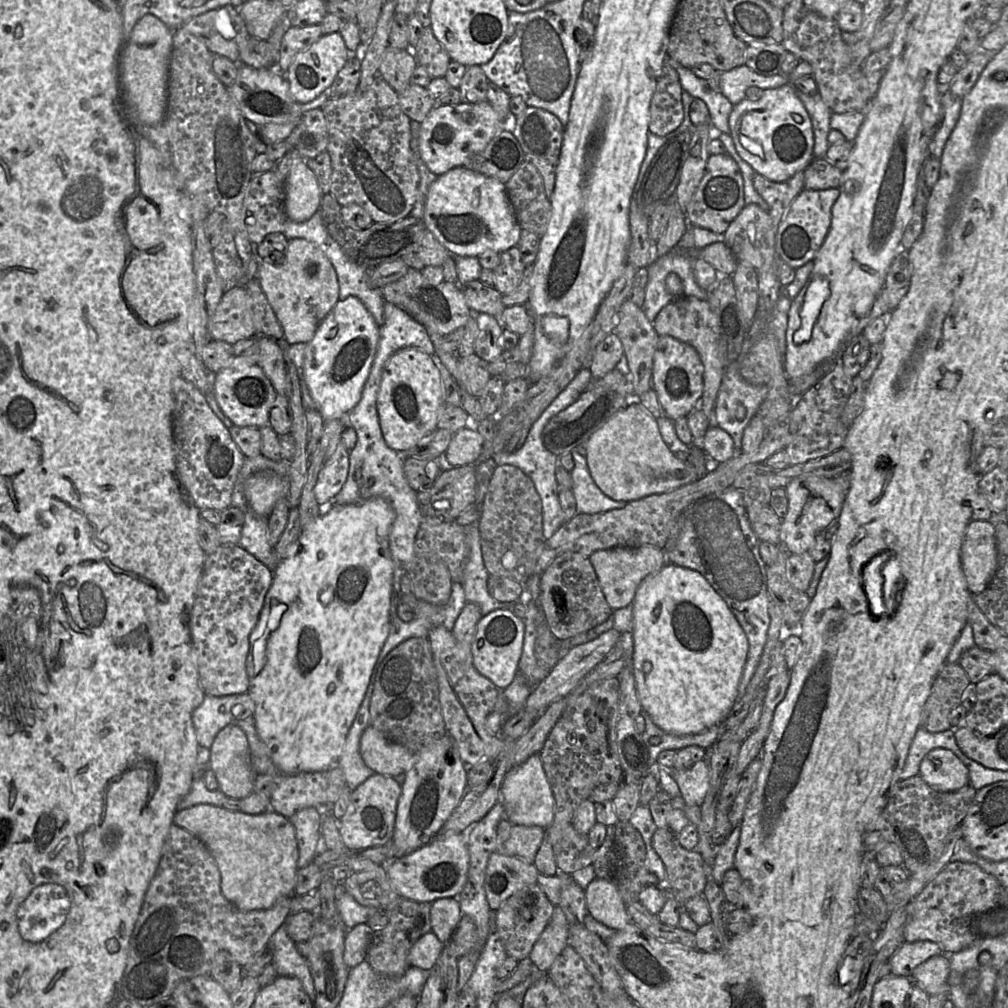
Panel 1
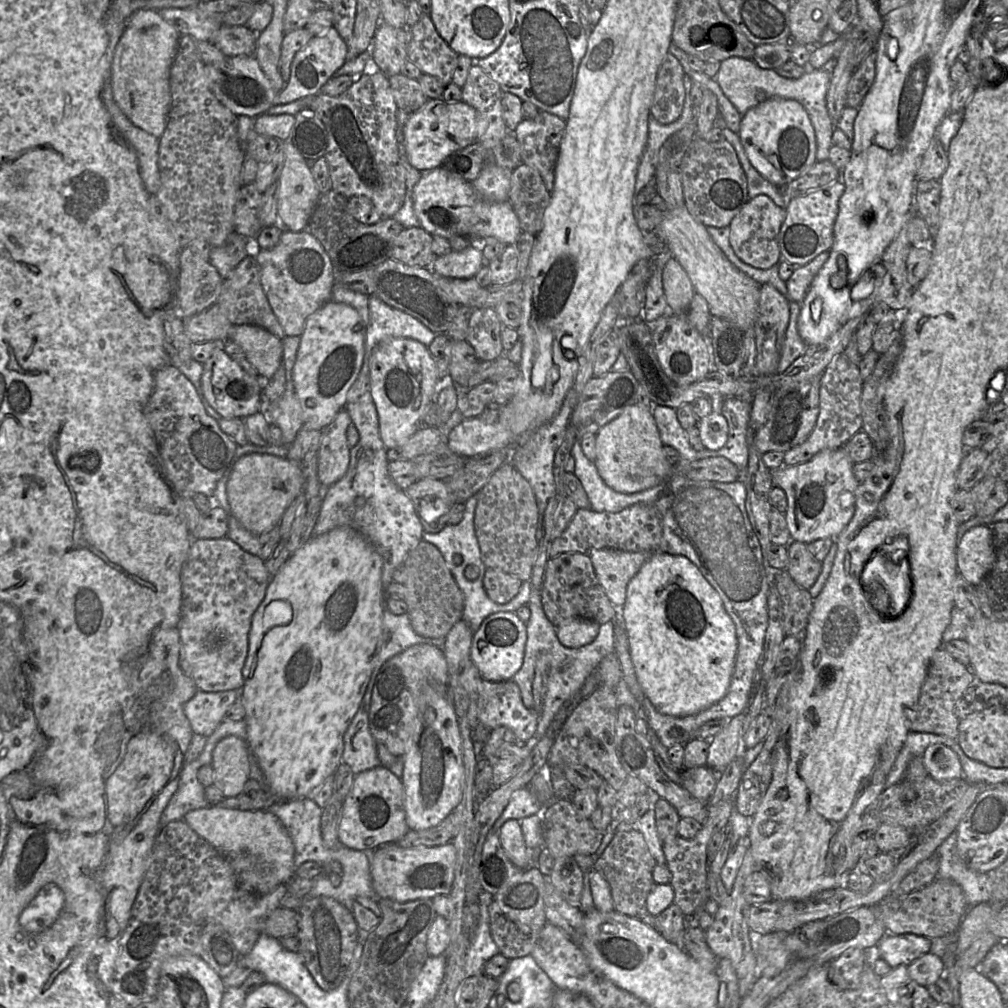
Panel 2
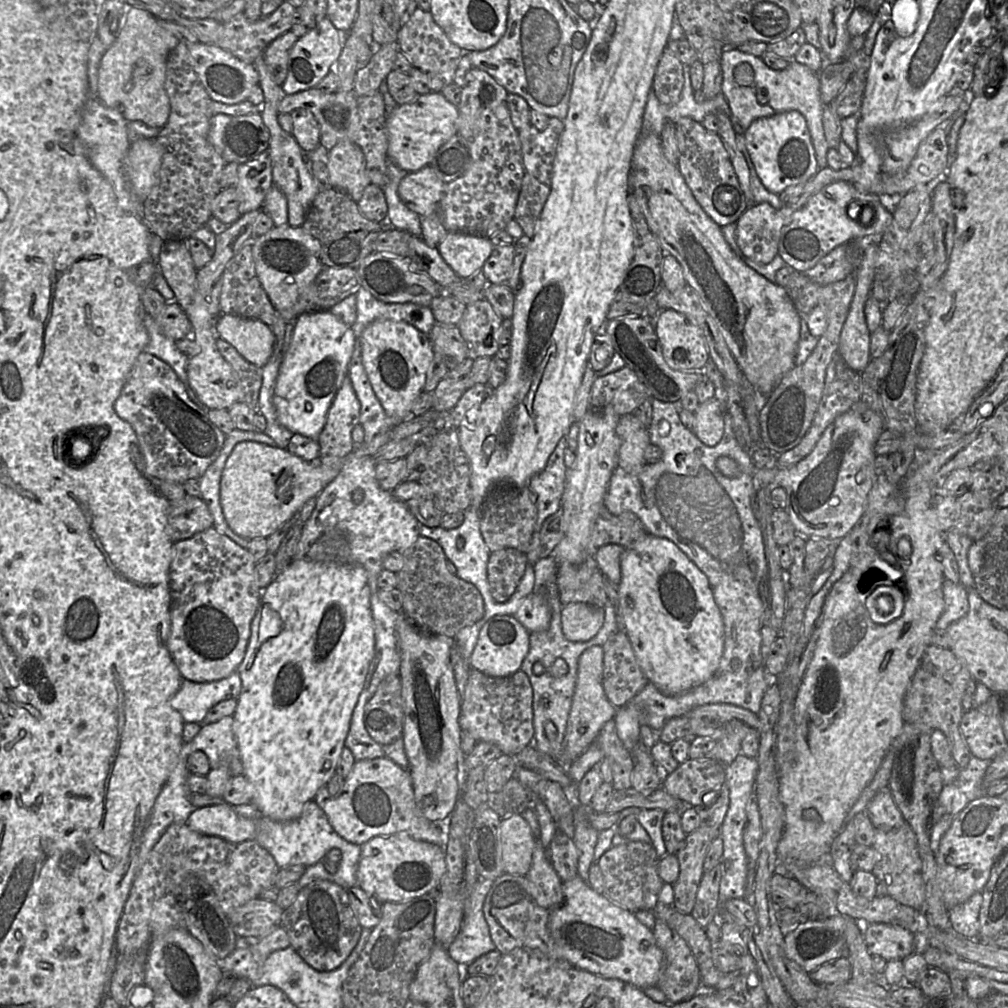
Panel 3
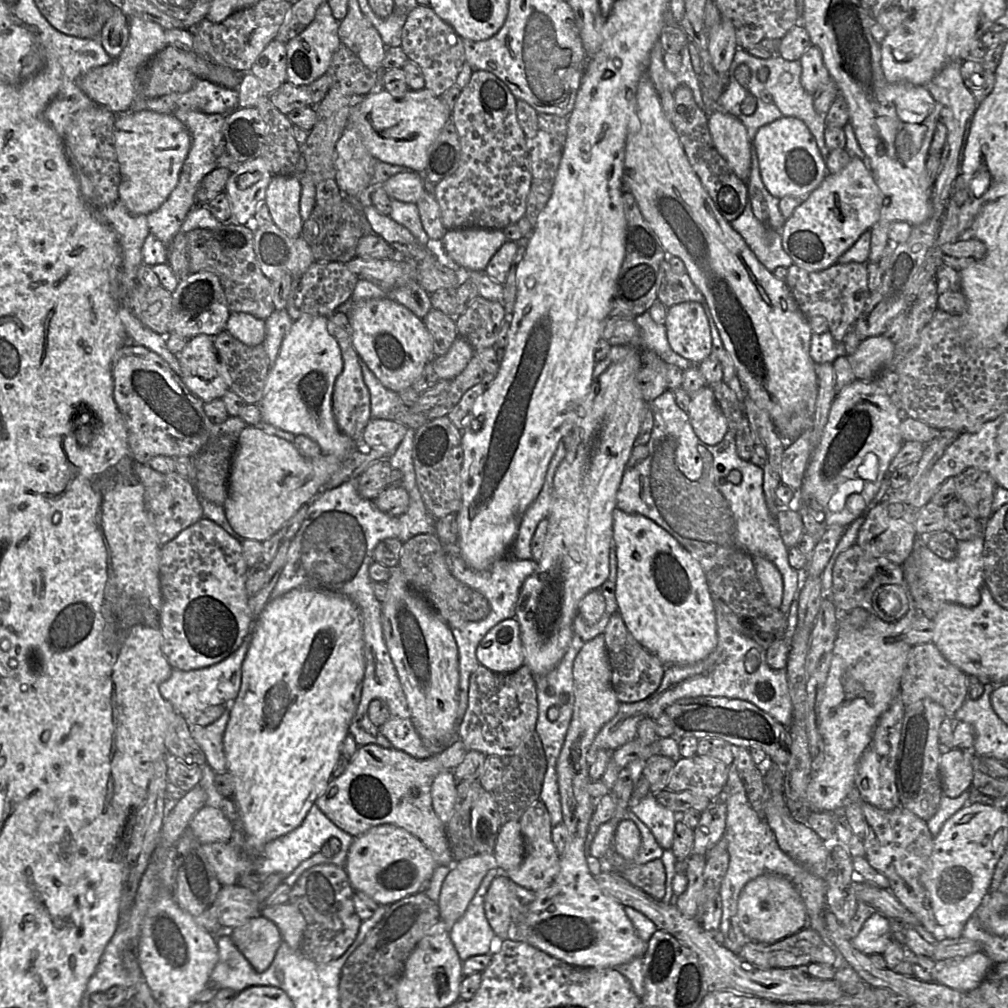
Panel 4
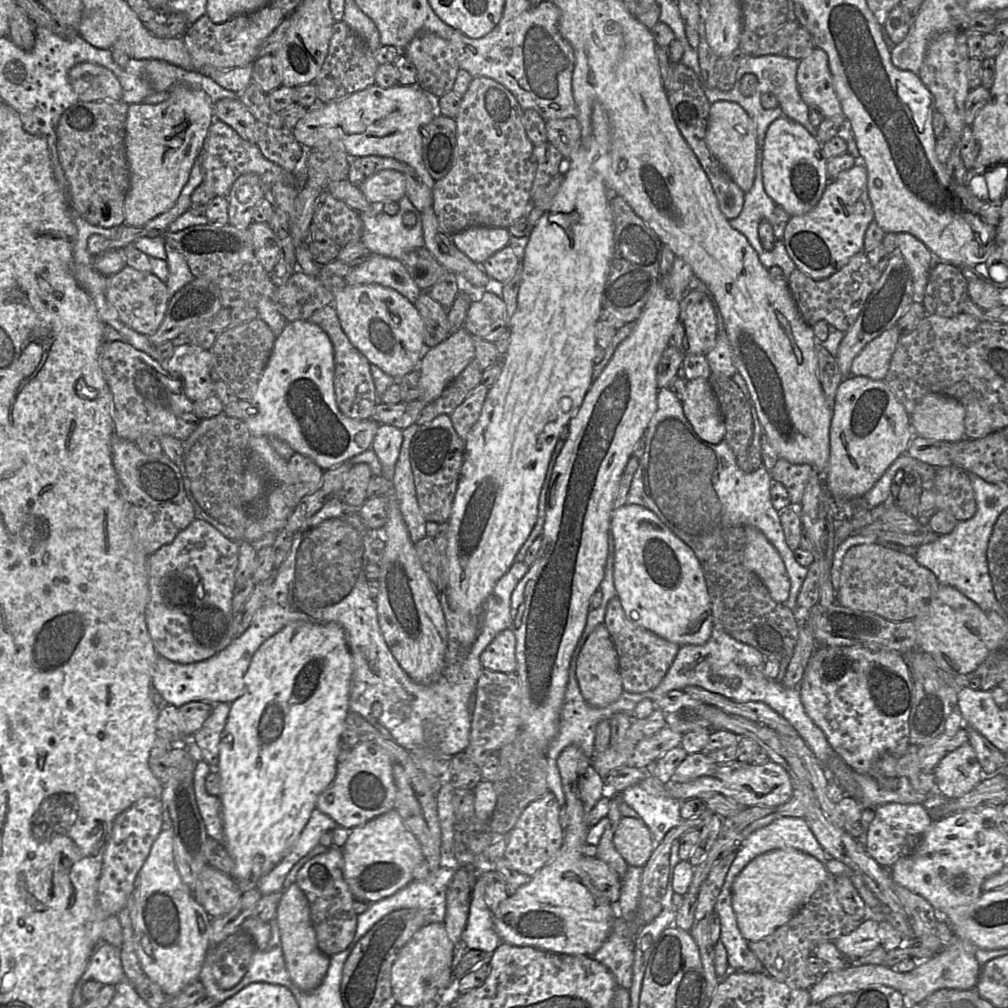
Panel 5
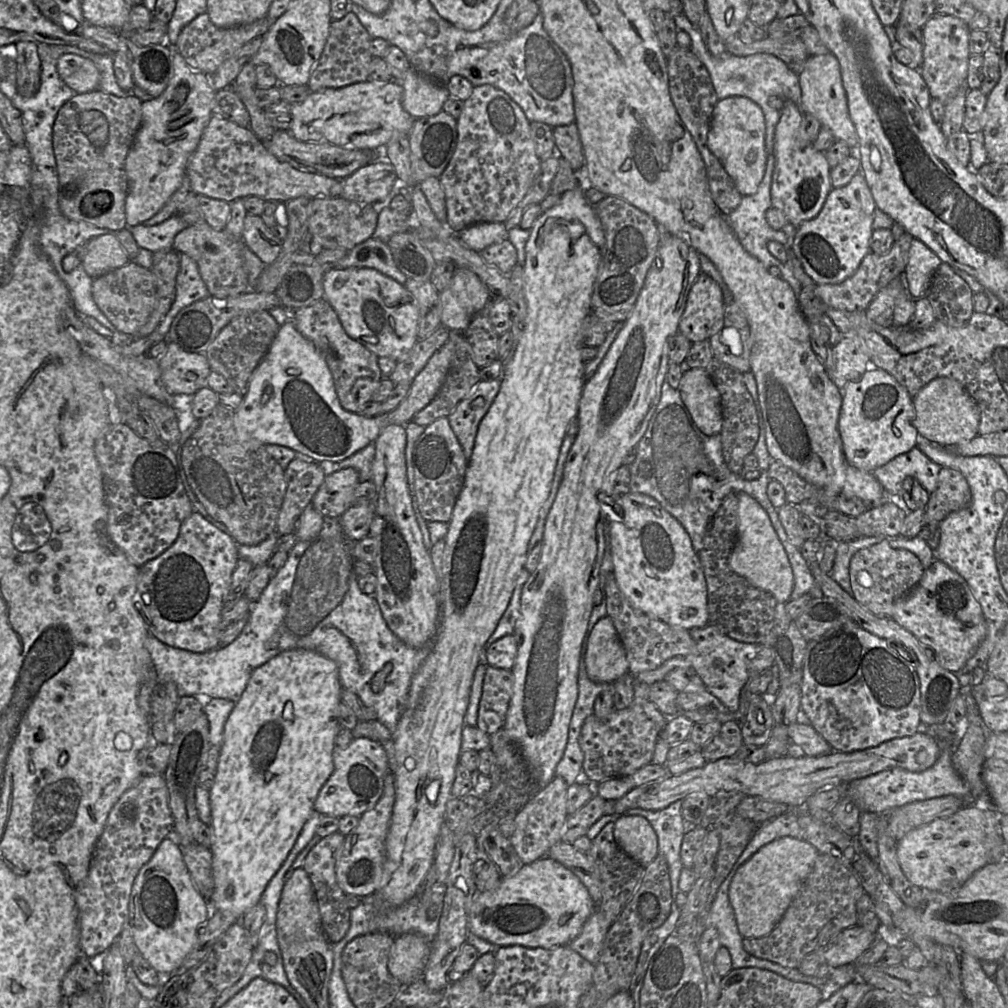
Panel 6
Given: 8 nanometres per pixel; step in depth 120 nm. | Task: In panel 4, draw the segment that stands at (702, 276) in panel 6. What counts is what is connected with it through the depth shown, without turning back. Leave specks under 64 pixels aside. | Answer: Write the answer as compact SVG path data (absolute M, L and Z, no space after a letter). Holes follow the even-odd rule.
M688 301L669 307L664 325L669 345L680 356L698 365L710 355L711 330L700 303Z

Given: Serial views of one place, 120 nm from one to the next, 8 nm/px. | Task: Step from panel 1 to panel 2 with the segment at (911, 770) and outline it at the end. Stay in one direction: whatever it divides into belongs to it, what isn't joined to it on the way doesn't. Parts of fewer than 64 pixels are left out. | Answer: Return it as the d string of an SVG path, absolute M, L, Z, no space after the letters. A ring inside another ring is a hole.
M909 731L905 742L898 753L895 762L887 776L886 787L900 782L906 773L909 762L915 756L923 756L925 749L935 743L941 743L951 748L956 754L963 754L956 739L927 733Z

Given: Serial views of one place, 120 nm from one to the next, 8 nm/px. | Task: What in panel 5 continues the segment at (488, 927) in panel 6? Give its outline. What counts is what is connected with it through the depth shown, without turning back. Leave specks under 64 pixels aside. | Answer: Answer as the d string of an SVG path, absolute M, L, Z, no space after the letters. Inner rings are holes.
M575 745L565 747L557 758L557 767L569 816L561 848L554 859L537 871L528 883L519 887L513 895L508 896L500 903L492 913L493 923L501 942L507 944L530 946L557 954L592 956L607 939L618 914L617 908L601 896L586 873L580 868L587 832L590 829L588 815L598 800L607 793L603 779L591 765L591 760L582 753L579 747Z

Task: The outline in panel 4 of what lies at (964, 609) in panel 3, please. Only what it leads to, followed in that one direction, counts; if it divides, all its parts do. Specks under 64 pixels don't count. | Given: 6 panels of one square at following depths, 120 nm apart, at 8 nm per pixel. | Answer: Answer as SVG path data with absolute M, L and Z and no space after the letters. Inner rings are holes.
M984 534L970 540L959 540L956 556L952 560L945 560L932 552L916 535L914 551L901 566L908 593L920 614L933 620L944 603L956 603L965 607L975 607L980 603L980 589L986 584L983 546Z

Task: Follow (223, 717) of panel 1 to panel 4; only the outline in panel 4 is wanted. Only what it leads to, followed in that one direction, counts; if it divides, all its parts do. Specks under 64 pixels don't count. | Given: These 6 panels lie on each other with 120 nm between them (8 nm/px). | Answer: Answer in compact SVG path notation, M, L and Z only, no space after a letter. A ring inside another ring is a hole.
M251 632L235 652L210 667L192 671L173 669L170 676L160 684L162 697L181 715L190 715L211 705L233 703L241 687L242 666L250 642Z

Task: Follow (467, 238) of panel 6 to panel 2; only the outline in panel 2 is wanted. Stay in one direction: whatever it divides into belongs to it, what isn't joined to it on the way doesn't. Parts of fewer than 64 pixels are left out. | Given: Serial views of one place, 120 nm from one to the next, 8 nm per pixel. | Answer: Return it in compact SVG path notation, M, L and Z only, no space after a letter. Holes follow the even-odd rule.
M467 246L463 250L452 250L435 258L433 271L438 276L468 279L475 278L485 264L482 247Z

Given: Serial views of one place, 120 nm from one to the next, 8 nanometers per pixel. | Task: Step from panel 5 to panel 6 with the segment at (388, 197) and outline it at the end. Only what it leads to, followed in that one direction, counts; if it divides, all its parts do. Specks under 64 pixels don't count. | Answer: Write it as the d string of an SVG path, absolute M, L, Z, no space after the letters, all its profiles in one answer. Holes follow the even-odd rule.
M371 161L341 180L340 197L353 202L373 204L382 201L392 190L398 177L388 161Z

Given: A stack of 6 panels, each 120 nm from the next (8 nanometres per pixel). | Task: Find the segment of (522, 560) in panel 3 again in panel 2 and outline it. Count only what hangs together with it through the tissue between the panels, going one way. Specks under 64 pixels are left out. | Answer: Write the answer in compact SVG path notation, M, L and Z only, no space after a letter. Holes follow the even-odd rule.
M486 568L483 586L492 601L505 604L517 595L522 581L500 569Z

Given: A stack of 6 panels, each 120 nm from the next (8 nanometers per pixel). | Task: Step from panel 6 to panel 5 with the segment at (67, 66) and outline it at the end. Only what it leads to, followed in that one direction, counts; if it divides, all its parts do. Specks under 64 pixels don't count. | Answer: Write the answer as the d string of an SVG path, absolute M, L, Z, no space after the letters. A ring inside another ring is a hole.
M90 62L73 66L69 82L81 101L122 100L122 87L109 69Z

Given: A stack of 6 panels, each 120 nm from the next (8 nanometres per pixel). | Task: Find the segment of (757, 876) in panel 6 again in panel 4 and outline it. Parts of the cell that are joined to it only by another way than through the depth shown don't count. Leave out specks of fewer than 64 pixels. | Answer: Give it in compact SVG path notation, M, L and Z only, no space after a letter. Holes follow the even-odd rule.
M763 874L743 887L737 903L737 918L743 933L750 940L762 943L779 941L808 926L800 892L787 878L777 874Z

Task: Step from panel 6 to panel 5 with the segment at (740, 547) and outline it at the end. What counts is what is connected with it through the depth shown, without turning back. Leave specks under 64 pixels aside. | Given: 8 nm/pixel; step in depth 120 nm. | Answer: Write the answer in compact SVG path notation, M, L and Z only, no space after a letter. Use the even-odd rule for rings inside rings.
M746 526L745 536L744 565L759 577L773 600L785 602L790 580L780 554L757 528Z

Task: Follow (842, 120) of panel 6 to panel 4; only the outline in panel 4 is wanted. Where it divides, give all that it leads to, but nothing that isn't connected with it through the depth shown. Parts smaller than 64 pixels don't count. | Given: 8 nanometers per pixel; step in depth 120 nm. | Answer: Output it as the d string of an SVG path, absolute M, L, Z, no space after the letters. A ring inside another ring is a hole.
M811 44L799 61L802 67L800 81L808 93L814 95L821 86L832 80L824 65L822 53L815 45Z

